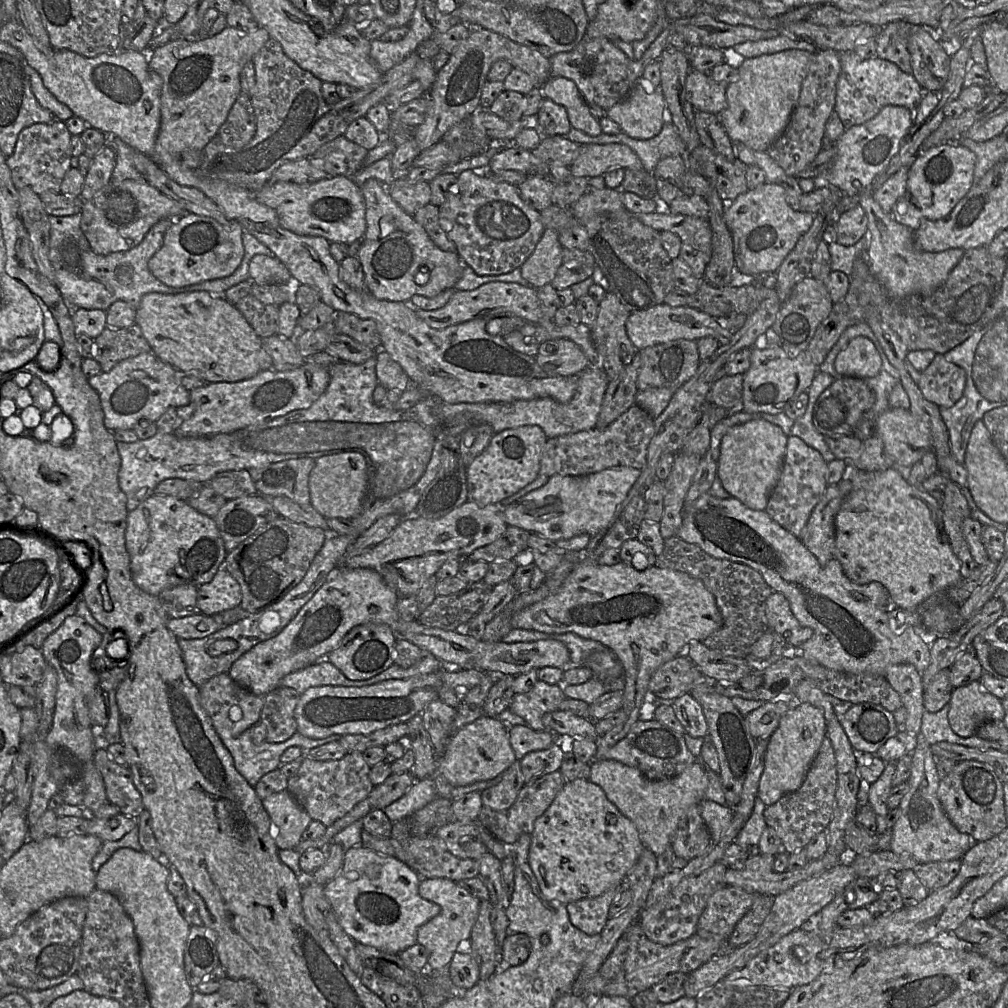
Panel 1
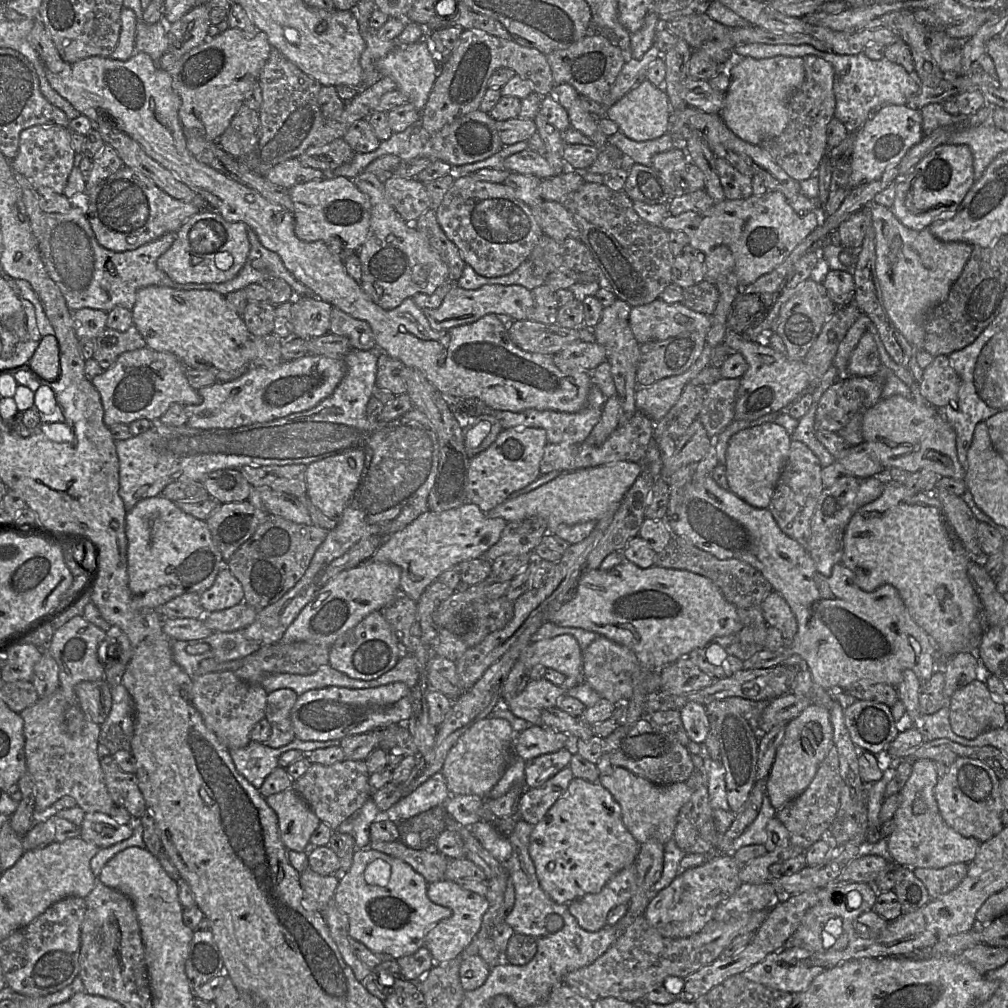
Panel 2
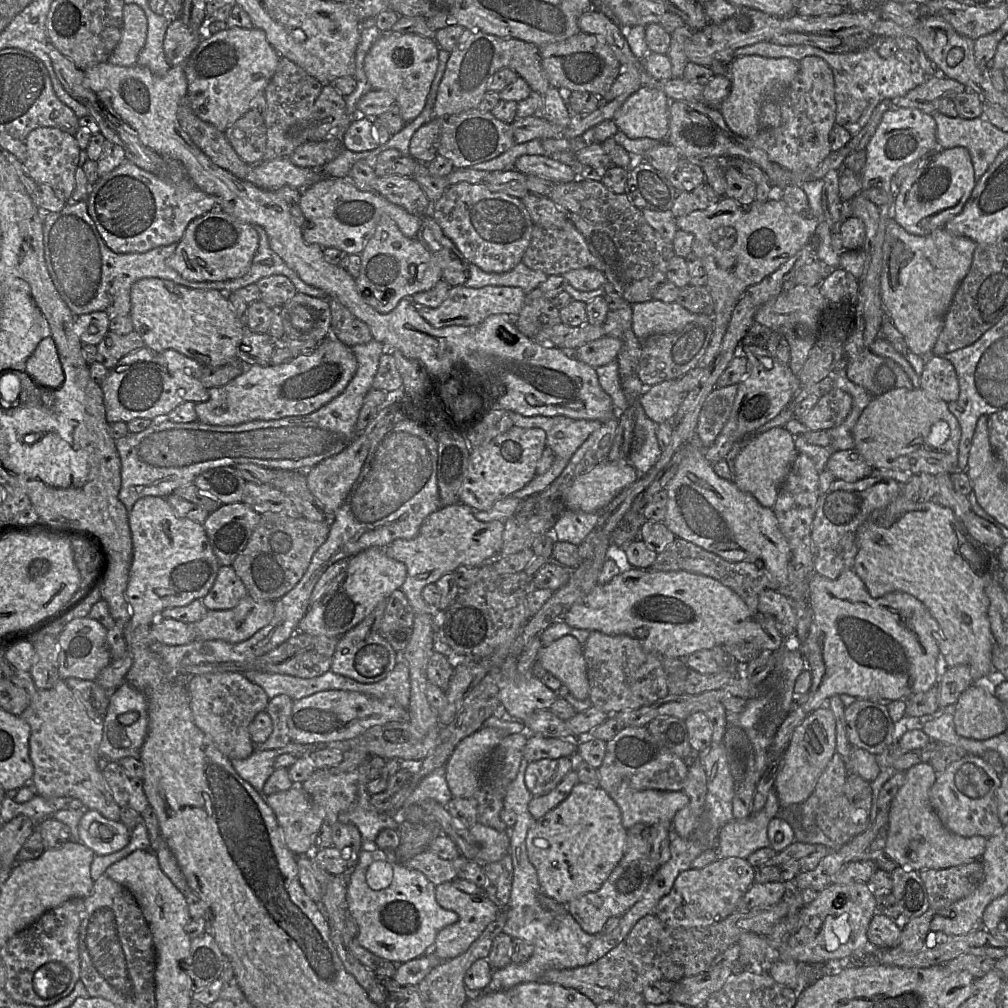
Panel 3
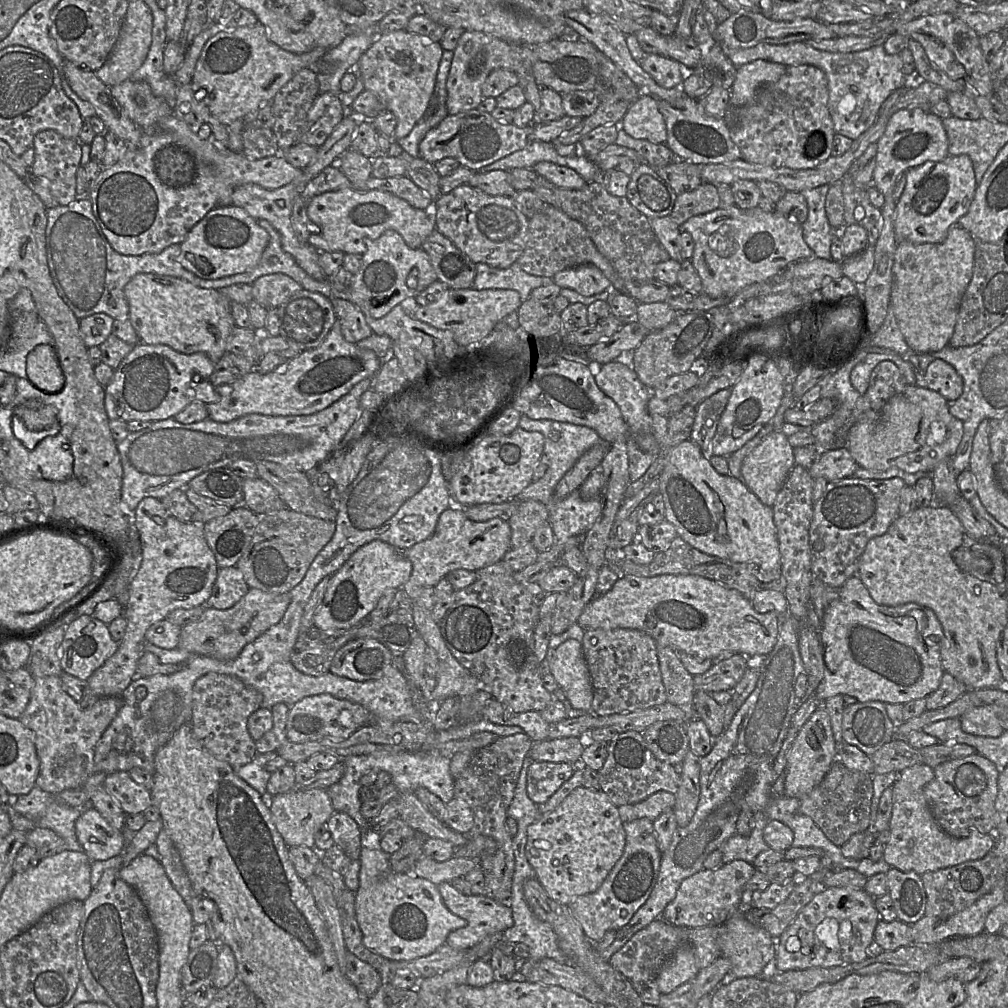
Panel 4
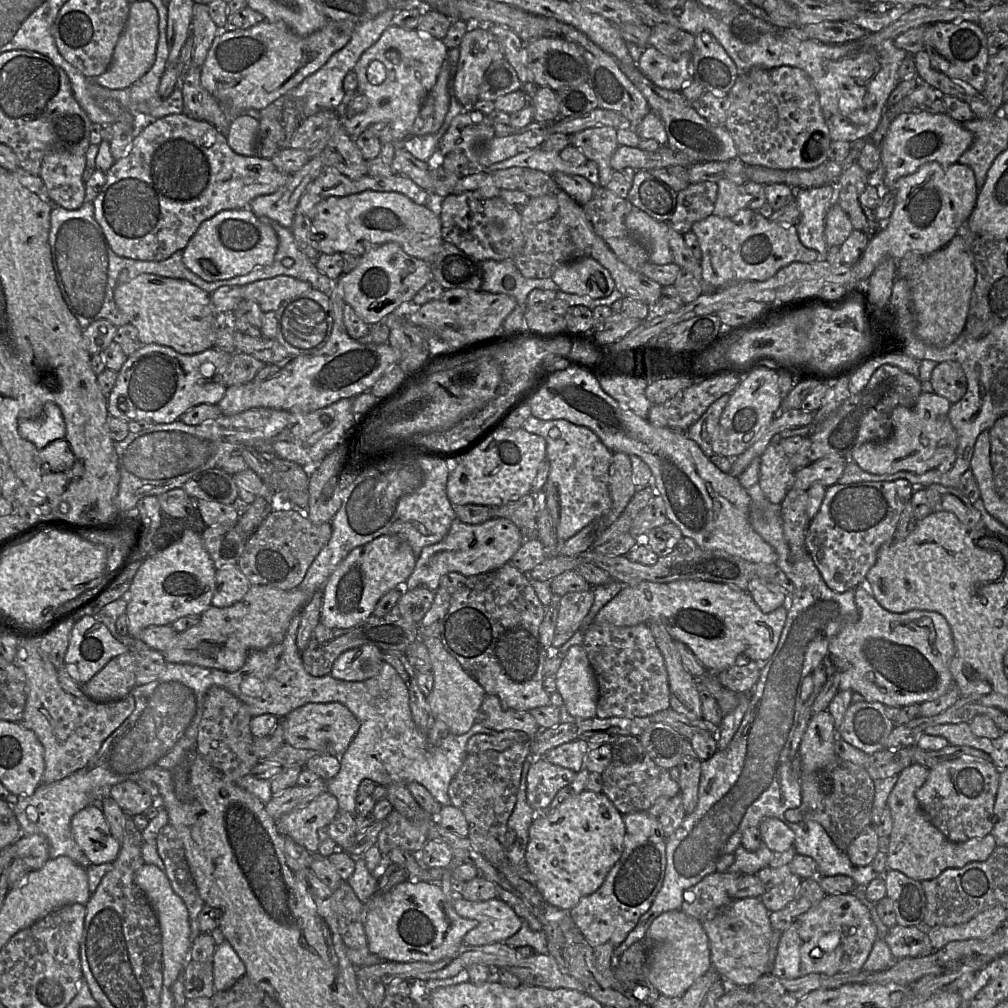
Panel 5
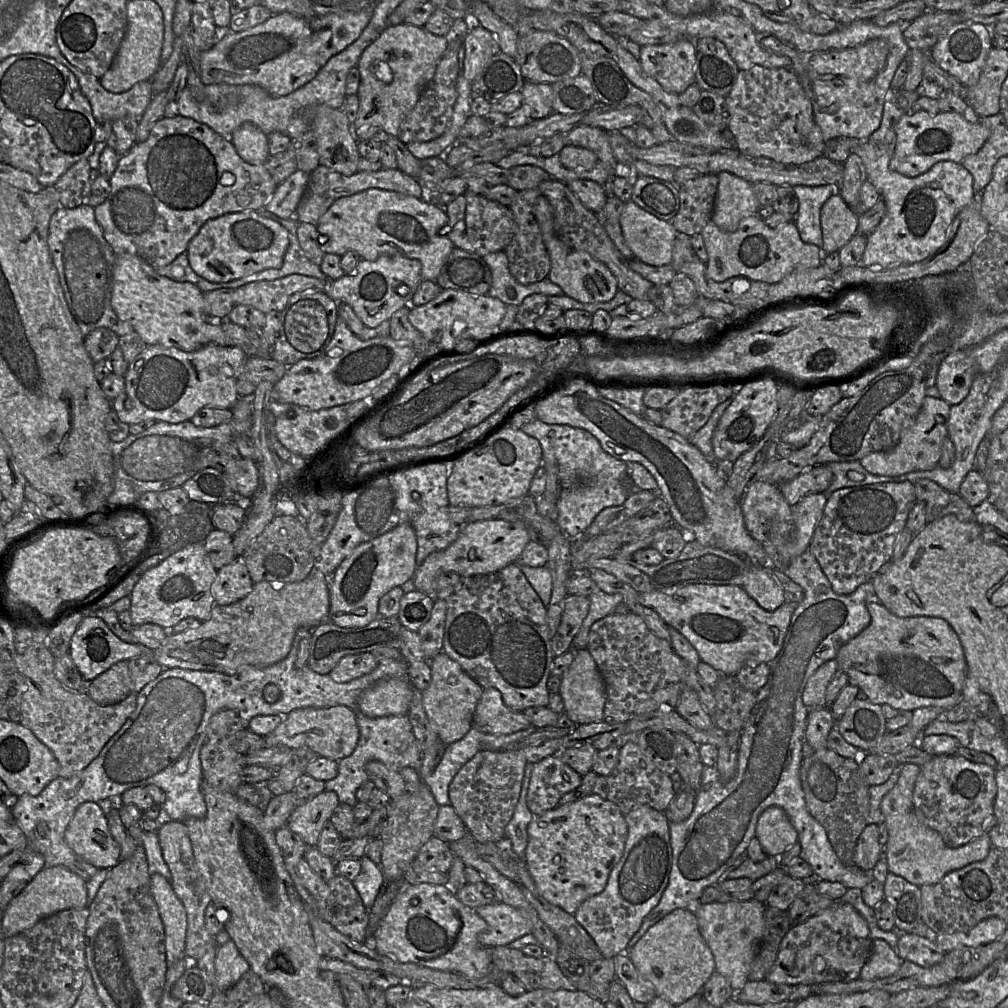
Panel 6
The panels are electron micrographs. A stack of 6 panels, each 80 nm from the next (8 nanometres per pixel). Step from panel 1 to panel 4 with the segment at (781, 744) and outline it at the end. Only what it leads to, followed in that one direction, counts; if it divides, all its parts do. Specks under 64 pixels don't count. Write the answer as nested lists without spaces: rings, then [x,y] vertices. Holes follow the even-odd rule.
[[[820,706],[798,730],[788,754],[784,771],[784,795],[801,798],[823,780],[836,760],[836,744],[831,719],[824,706]]]

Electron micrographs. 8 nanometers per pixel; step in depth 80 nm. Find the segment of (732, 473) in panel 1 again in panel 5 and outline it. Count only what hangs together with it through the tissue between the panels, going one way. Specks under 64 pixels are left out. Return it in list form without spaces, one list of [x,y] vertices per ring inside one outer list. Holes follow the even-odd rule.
[[[771,443],[759,458],[758,483],[766,498],[774,504],[780,504],[793,485],[794,472],[789,457],[779,443]]]

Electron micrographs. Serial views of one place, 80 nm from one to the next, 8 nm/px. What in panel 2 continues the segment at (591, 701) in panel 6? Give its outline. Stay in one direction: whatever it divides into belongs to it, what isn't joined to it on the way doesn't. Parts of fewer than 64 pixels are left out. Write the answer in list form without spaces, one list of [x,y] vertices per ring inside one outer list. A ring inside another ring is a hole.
[[[565,634],[531,643],[523,650],[518,660],[523,661],[528,671],[535,665],[542,665],[545,668],[554,669],[566,677],[581,677],[583,676],[582,657],[582,650],[577,640],[573,636]]]

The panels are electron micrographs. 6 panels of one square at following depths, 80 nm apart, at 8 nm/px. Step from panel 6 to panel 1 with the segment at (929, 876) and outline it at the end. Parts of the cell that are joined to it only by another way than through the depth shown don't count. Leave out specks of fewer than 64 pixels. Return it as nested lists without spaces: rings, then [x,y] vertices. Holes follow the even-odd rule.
[[[919,736],[919,743],[912,756],[912,770],[908,779],[908,791],[899,805],[899,817],[892,829],[890,850],[909,853],[918,863],[961,859],[977,842],[972,836],[960,832],[945,813],[937,792],[940,779],[936,758],[930,744]]]

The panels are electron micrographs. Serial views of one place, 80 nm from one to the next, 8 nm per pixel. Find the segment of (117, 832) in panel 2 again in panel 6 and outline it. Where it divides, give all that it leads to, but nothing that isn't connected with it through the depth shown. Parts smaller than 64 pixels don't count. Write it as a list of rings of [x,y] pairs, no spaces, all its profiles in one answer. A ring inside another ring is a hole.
[[[85,802],[74,812],[64,834],[67,845],[97,869],[111,870],[120,861],[120,846],[113,839],[108,820],[96,802]]]

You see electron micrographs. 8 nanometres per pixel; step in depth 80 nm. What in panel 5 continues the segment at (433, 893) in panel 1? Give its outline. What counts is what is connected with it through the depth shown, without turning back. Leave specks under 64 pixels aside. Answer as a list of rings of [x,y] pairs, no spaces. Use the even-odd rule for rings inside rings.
[[[451,876],[442,877],[438,883],[443,893],[451,899],[458,915],[478,922],[478,925],[464,936],[463,945],[483,946],[505,942],[519,931],[523,920],[510,905],[498,897],[480,902],[468,901],[452,890]]]

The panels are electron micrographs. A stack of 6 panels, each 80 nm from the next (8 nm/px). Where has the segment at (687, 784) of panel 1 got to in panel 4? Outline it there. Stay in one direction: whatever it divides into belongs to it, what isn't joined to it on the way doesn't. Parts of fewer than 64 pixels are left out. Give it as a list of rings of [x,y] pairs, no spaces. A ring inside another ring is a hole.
[[[661,790],[639,803],[619,806],[618,811],[623,823],[643,817],[654,821],[665,810],[673,808],[675,802],[675,794]]]

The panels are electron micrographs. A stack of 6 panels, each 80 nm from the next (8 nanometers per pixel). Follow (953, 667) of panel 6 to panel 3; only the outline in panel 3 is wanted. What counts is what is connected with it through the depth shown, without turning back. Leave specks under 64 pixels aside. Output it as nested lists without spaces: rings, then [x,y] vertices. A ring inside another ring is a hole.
[[[854,569],[843,571],[837,579],[815,573],[810,581],[813,622],[808,638],[798,645],[812,672],[812,684],[805,702],[796,702],[806,714],[825,705],[835,695],[847,694],[861,700],[885,703],[908,699],[939,682],[942,661],[939,651],[939,625],[929,609],[912,595],[894,591],[873,598]]]

